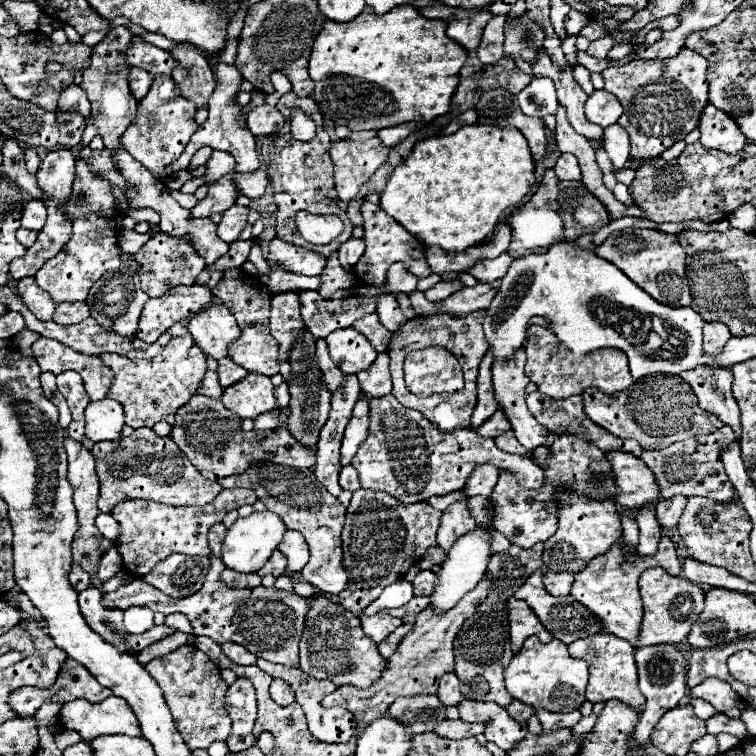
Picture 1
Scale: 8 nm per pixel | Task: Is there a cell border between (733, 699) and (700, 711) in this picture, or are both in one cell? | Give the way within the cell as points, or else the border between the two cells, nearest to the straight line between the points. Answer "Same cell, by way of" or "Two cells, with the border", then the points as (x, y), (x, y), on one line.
Two cells, with the border (691, 698), (699, 698), (703, 701), (706, 701), (708, 704), (711, 704), (716, 709), (716, 712)

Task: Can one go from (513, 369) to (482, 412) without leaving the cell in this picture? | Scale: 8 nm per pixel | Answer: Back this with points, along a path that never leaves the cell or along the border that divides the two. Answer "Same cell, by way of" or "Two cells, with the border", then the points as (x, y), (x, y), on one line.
Two cells, with the border (495, 361), (492, 364), (491, 371), (494, 396), (495, 401), (497, 401), (498, 403), (498, 408)

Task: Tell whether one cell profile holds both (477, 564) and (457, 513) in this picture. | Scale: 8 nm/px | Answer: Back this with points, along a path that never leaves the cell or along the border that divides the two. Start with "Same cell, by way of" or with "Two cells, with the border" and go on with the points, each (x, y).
Two cells, with the border (446, 554), (451, 550), (457, 539), (471, 531), (475, 531), (478, 526)

